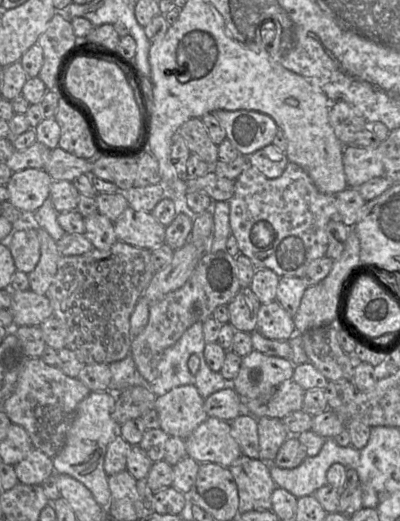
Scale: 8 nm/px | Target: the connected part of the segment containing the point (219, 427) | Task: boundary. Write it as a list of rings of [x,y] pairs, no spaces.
[[[208,417],[186,439],[187,456],[199,463],[215,463],[229,468],[242,454],[240,447],[232,434],[230,421],[224,421],[215,417]]]

